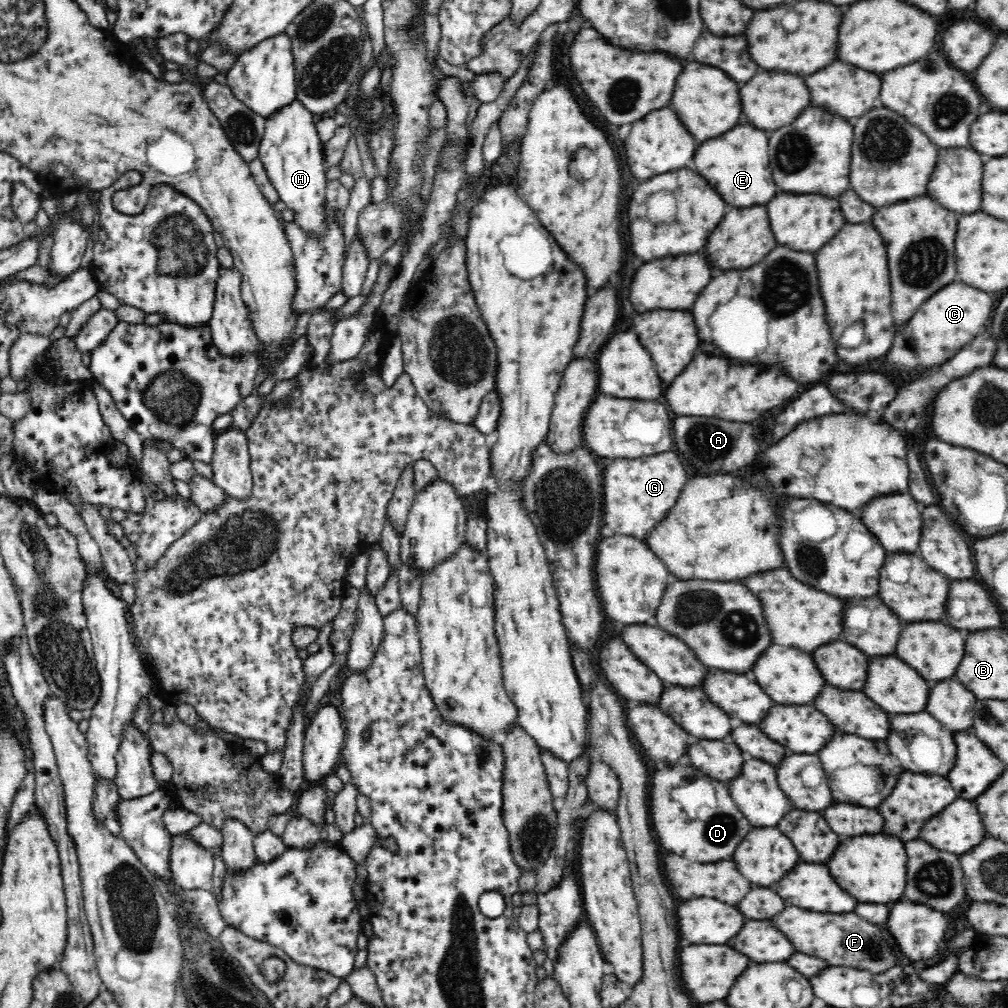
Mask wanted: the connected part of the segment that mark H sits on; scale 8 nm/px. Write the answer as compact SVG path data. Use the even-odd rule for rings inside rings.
M296 97L290 104L276 109L265 118L265 131L260 142L258 158L263 162L264 168L272 184L278 189L278 195L292 212L294 221L302 225L308 233L319 231L321 222L328 211L323 209L325 197L327 168L323 163L323 142L320 140L318 129L316 128L317 116Z

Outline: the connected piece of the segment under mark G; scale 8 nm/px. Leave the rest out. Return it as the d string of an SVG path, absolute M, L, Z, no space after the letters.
M662 452L638 460L612 460L604 476L604 522L614 534L646 538L676 504L691 474L680 454Z

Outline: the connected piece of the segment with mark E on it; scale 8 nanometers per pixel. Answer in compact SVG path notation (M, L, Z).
M752 124L736 126L722 136L706 140L694 156L698 172L710 180L722 198L732 206L750 206L750 204L768 204L776 194L778 186L772 178L770 158L768 158L768 134Z

